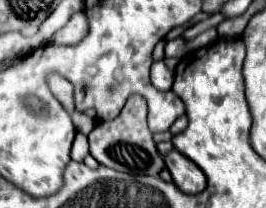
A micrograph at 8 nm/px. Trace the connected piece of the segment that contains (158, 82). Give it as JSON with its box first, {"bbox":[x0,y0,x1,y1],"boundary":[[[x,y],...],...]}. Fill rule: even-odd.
{"bbox":[151,61,173,91],"boundary":[[[163,61],[153,63],[153,67],[151,67],[151,85],[155,89],[159,89],[159,91],[169,91],[171,89],[171,85],[173,85],[173,71],[169,71]]]}

